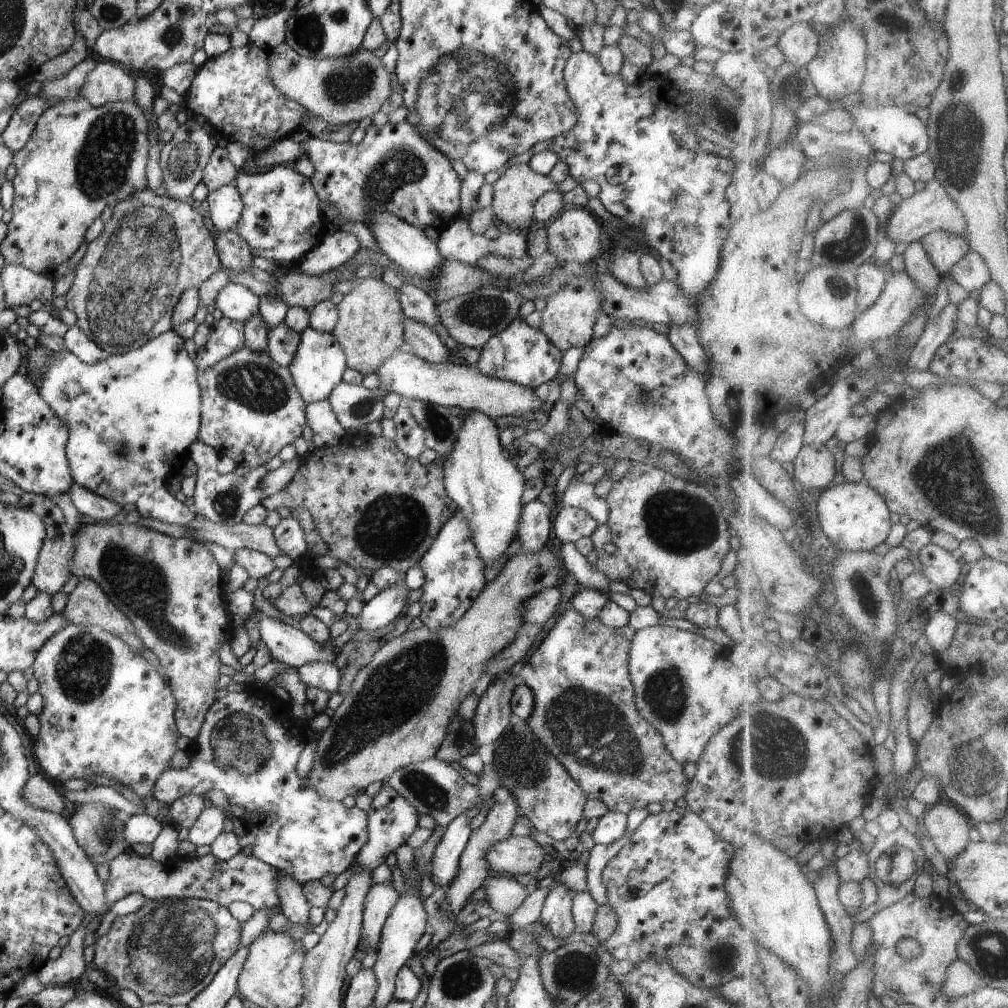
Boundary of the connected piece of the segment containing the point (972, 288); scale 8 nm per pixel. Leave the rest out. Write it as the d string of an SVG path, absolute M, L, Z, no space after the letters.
M972 251L951 271L955 282L971 294L980 293L990 282L993 282L992 272L984 256Z

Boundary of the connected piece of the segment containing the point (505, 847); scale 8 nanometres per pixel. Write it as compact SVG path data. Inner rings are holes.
M511 835L507 840L496 842L486 852L486 860L495 873L535 876L544 864L544 850L532 837Z

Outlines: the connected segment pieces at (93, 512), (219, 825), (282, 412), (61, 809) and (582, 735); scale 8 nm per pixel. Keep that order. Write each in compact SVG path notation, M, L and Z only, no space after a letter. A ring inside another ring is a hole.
M77 483L71 485L69 498L80 514L88 516L93 520L101 522L111 522L123 507L116 502L111 502L102 496L93 494L90 490L78 486Z
M212 805L210 808L205 808L196 818L196 822L190 826L187 840L197 848L209 846L224 832L224 822L226 822L226 816L220 807Z
M245 345L238 352L214 364L212 368L198 372L201 424L197 440L214 448L220 458L226 456L234 460L237 466L263 466L302 435L307 425L306 404L294 385L290 370L286 366L276 364L267 352L254 352Z
M43 774L30 776L24 784L24 802L30 802L34 808L63 814L68 811L68 803L57 789L57 785Z
M566 610L534 654L518 669L533 693L534 709L528 726L538 742L566 768L587 799L600 800L608 811L626 816L632 810L646 809L651 803L676 803L690 786L683 766L670 756L662 736L638 713L628 662L636 632L630 625L609 628L599 619L584 618L576 610Z

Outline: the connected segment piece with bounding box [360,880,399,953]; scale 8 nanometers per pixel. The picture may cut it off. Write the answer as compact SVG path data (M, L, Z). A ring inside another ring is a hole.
M392 880L384 884L373 884L364 902L362 938L360 948L364 952L377 953L380 934L388 914L398 902L398 894Z

